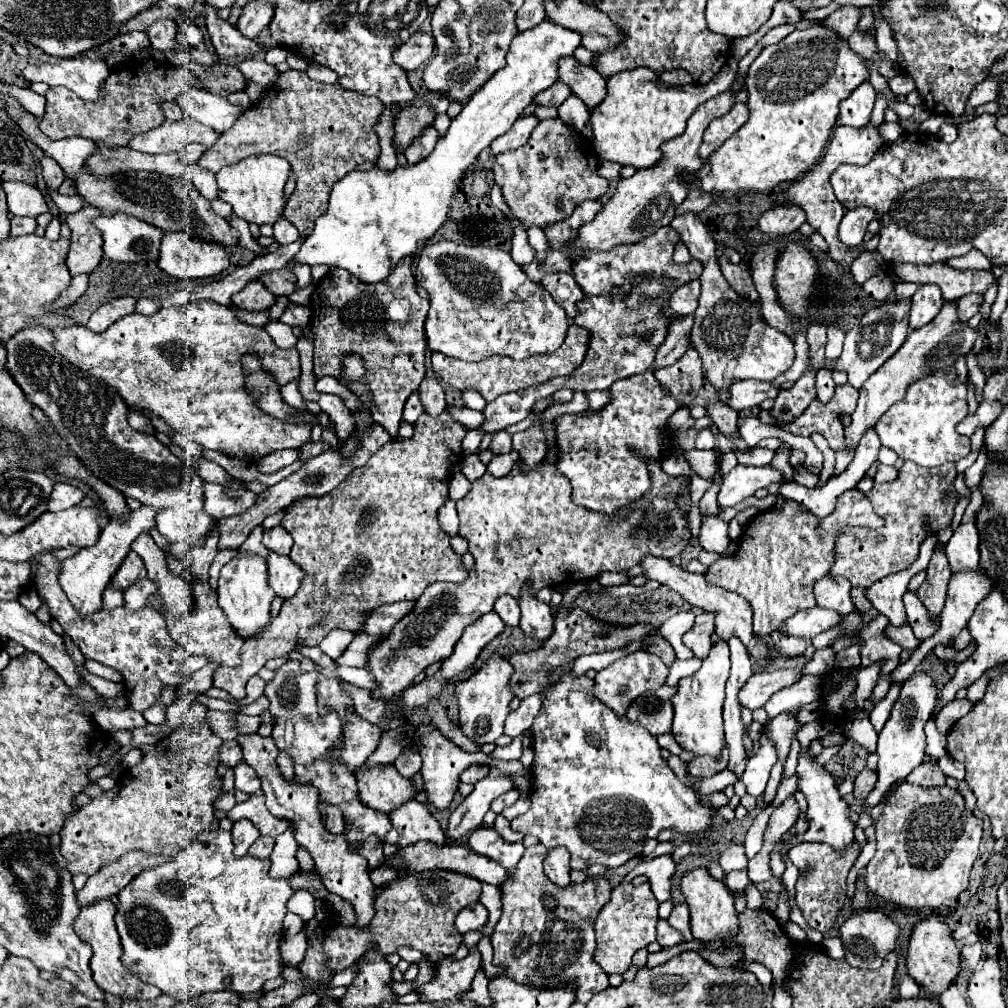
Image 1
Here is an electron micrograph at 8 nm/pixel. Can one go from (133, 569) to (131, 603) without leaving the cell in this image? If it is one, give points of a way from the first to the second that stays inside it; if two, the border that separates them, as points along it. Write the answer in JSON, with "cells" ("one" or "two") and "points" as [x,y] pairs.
{"cells":"two","points":[[123,592],[126,589],[128,589],[128,587],[131,587],[136,583],[142,582],[147,578]]}

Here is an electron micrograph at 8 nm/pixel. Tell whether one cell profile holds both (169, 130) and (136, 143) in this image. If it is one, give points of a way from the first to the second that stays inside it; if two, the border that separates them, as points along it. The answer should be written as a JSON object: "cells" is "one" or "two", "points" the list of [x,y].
{"cells":"one","points":[[154,140]]}

